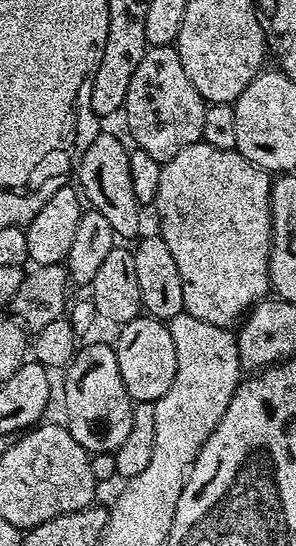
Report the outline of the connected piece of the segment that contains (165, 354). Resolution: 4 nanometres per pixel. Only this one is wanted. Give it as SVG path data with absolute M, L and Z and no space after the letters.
M140 315L121 326L117 333L118 341L113 342L116 363L120 363L120 379L124 379L124 387L128 391L131 402L158 401L164 395L164 391L168 391L168 387L172 387L172 378L176 375L176 353L169 324L149 315Z

